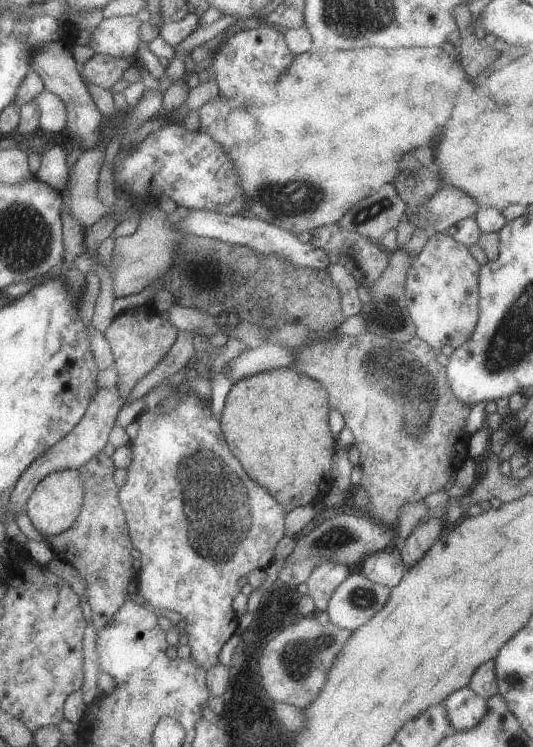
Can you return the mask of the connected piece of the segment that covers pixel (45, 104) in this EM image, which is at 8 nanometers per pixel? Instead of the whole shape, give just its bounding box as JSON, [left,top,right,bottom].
[35,88,70,132]

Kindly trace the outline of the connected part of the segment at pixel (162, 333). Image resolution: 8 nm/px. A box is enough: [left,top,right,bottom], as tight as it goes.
[106,302,182,403]

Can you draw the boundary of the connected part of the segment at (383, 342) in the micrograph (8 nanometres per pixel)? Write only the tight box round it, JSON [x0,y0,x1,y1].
[293,330,473,528]

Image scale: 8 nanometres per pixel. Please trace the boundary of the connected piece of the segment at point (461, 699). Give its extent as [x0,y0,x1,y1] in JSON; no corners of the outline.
[444,686,488,731]

